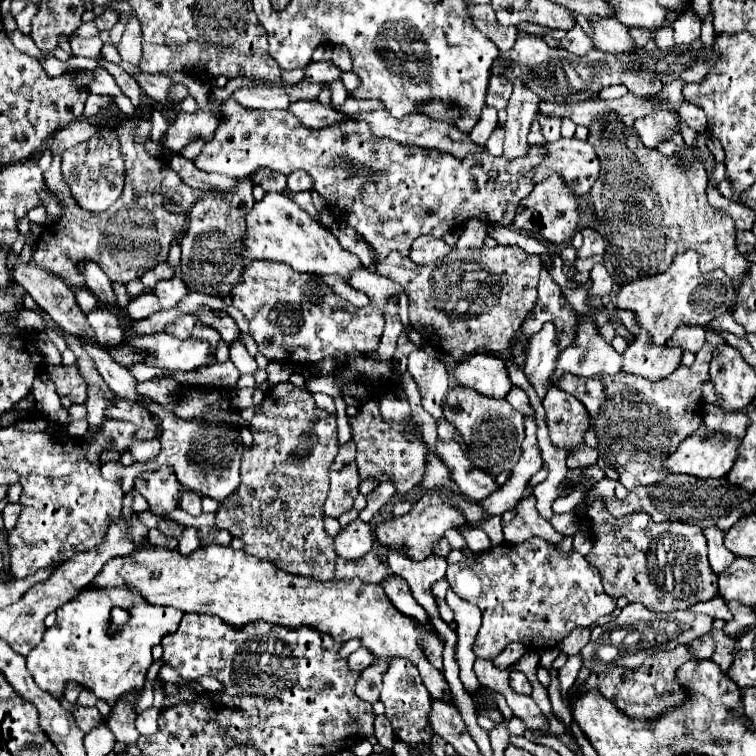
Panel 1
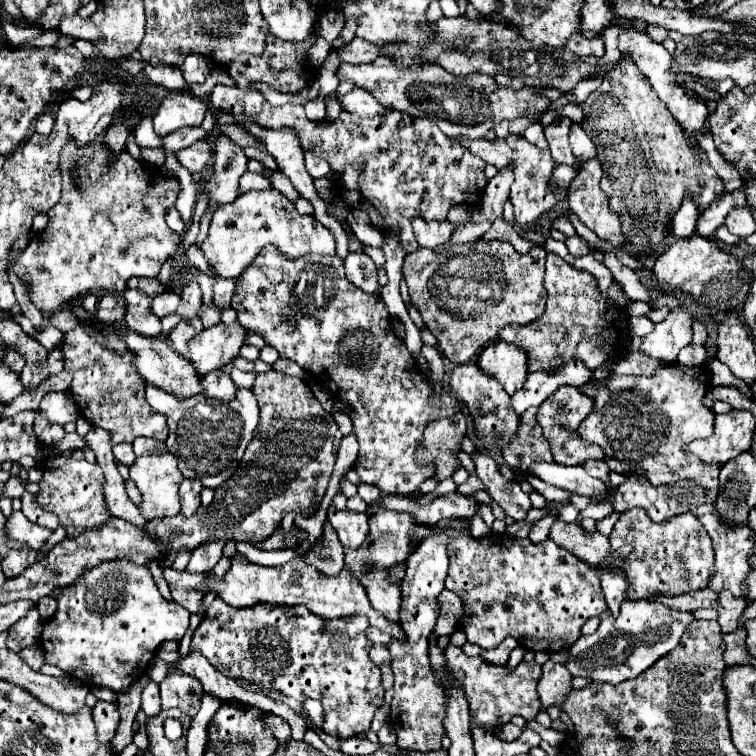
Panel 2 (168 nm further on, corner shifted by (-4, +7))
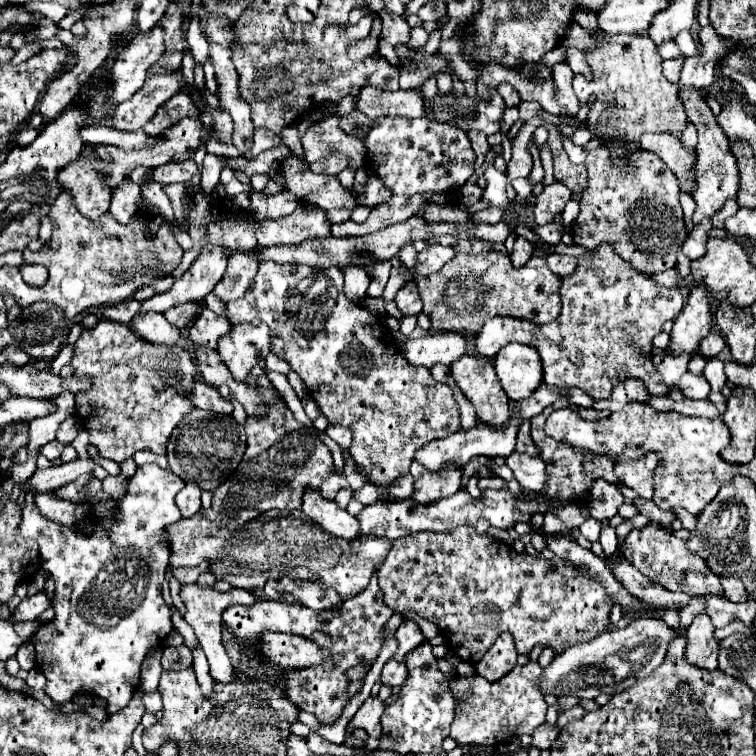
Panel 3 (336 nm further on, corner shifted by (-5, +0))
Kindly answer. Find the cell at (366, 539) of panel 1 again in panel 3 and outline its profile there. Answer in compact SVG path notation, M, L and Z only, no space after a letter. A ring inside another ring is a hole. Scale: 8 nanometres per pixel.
M304 492L302 500L302 512L314 520L318 526L322 526L326 532L344 538L344 540L356 540L360 538L360 524L354 516L350 516L346 510L338 508L334 500L322 498L320 492Z

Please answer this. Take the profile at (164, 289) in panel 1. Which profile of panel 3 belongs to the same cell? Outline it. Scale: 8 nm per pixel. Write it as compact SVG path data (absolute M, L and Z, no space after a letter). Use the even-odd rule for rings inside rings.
M204 306L188 326L188 336L192 340L200 340L200 344L208 344L216 348L216 340L224 332L228 332L228 328L230 328L230 322L226 316L218 316L208 306Z

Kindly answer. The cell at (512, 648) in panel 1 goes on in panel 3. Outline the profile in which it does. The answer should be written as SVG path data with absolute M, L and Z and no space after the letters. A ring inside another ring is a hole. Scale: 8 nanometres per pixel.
M504 632L498 636L492 648L484 654L484 658L474 664L474 668L486 680L500 680L500 676L506 676L506 672L510 672L516 666L516 656L518 652L514 648L512 636Z

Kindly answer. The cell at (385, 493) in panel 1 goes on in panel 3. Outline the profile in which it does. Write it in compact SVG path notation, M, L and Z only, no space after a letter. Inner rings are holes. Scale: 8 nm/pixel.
M366 484L366 486L362 486L360 490L354 490L354 498L356 498L358 502L362 502L364 506L368 506L368 504L372 504L372 502L378 500L378 492L376 492L376 488L372 488L370 484Z

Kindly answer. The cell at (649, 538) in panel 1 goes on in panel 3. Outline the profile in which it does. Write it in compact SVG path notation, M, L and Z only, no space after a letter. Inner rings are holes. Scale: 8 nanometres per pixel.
M650 522L644 528L634 528L622 542L622 552L632 560L632 564L648 576L652 582L660 584L666 590L680 590L690 596L698 594L720 594L720 578L708 568L702 556L688 550L688 544L668 530L660 528L656 522Z

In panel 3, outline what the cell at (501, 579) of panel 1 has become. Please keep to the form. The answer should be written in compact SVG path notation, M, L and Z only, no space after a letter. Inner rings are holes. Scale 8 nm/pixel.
M460 526L456 532L422 531L394 540L392 552L388 554L384 566L378 570L378 584L384 594L384 602L392 612L416 612L418 616L434 622L444 634L450 650L466 662L480 660L494 640L502 632L510 632L516 642L518 654L530 654L534 646L552 648L556 654L566 648L588 642L596 638L610 624L608 596L604 588L576 576L576 568L568 568L556 558L532 558L530 554L520 554L512 546L492 538L480 536L474 528Z

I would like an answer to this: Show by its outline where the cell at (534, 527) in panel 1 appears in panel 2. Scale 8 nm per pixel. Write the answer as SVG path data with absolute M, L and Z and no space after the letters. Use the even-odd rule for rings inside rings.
M556 519L549 531L549 539L558 546L587 561L591 567L623 567L625 559L631 553L631 545L623 545L619 549L611 549L611 543L605 535L595 531L589 535L583 527L563 523Z

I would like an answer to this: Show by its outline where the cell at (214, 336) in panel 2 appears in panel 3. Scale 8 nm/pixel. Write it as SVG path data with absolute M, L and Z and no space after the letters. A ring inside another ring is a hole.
M260 320L236 324L218 340L216 352L222 356L222 362L232 372L234 380L244 382L258 360L266 358L270 352L268 326Z

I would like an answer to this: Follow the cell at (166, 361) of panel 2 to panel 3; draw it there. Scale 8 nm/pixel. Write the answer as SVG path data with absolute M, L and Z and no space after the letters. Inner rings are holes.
M196 380L192 390L186 394L188 400L196 406L196 408L202 408L202 410L212 410L212 412L218 412L218 414L232 414L232 404L226 402L218 388L212 388L208 384L204 384L202 380Z

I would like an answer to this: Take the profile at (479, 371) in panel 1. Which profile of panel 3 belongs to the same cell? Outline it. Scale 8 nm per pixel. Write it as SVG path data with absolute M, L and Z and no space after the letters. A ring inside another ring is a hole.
M508 344L494 358L494 370L512 402L528 398L542 382L540 354L526 344Z

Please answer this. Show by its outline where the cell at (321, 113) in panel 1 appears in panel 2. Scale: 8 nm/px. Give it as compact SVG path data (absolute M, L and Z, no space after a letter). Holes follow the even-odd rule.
M355 87L351 93L343 95L341 103L345 105L345 111L355 113L359 117L375 117L375 115L387 111L387 107L379 105L375 101L375 97L371 97L371 93L367 93L367 89L359 89L359 87Z

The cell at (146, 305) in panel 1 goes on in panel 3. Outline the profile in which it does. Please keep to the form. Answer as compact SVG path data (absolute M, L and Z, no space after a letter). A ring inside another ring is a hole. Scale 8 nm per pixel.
M188 302L188 304L180 304L180 306L176 306L176 308L166 310L166 312L164 312L164 318L166 318L170 324L176 324L176 328L186 328L186 326L194 320L194 316L196 316L198 310L200 310L198 304Z

